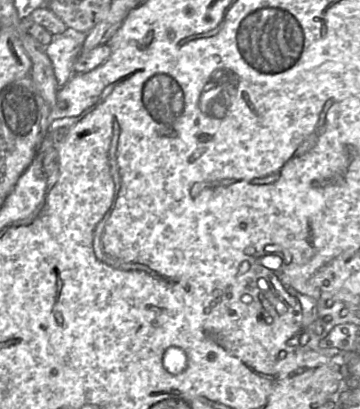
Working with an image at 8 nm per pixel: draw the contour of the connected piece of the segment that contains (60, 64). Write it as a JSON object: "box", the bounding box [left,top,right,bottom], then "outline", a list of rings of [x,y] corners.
{"box":[46,30,86,87],"outline":[[[66,30],[63,34],[54,36],[52,42],[46,47],[59,87],[64,86],[74,74],[73,65],[82,51],[85,37],[86,33]]]}

